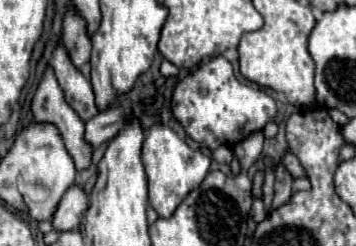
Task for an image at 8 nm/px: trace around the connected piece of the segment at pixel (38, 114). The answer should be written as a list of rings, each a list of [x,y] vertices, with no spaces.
[[[51,69],[45,71],[37,87],[37,93],[31,103],[31,111],[35,123],[51,123],[59,129],[77,171],[83,171],[91,165],[93,147],[85,141],[85,123],[65,101],[63,91]]]

